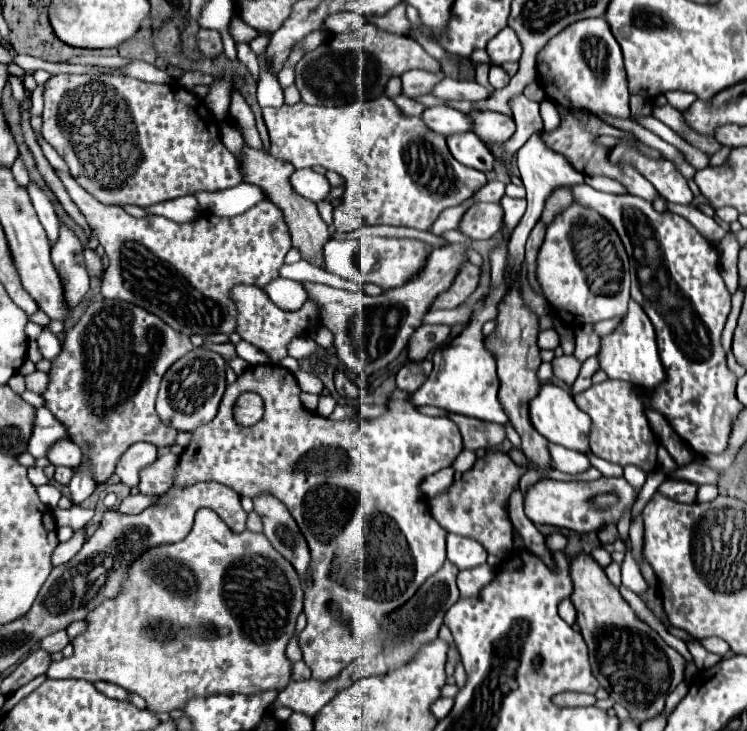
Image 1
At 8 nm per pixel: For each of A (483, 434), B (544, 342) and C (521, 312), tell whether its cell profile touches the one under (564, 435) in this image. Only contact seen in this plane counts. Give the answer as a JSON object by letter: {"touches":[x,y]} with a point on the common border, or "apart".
{"A":"apart","B":"apart","C":{"touches":[529,417]}}

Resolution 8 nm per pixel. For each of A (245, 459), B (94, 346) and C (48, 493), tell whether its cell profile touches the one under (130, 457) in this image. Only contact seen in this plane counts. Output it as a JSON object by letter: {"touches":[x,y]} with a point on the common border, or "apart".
{"A":"apart","B":{"touches":[129,447]},"C":"apart"}

